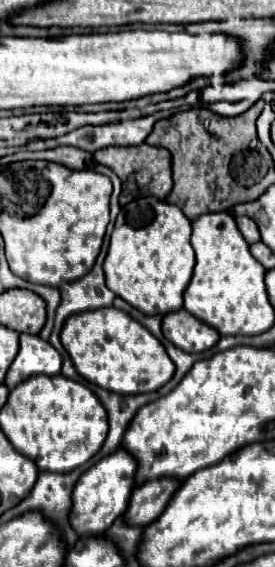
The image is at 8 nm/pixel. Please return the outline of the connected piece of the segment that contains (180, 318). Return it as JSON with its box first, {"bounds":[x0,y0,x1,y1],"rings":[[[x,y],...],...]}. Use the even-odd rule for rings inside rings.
{"bounds":[162,309,220,353],"rings":[[[186,309],[166,313],[162,319],[162,333],[170,343],[190,353],[206,351],[220,339],[220,333],[214,327],[202,323]]]}

